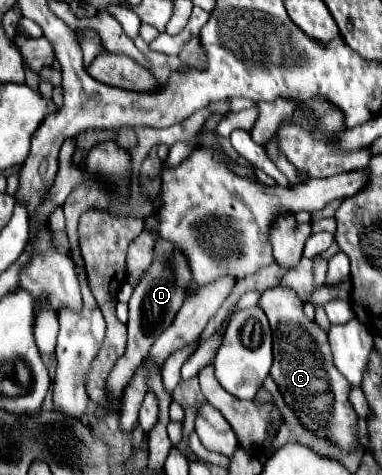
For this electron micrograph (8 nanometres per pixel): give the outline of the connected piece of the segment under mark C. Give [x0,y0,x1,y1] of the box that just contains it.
[258,287,358,449]

